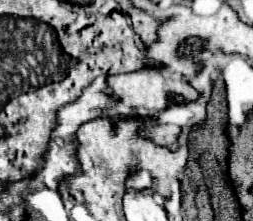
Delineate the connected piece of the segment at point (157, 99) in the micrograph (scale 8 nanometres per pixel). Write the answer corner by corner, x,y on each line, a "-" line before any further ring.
159,71
153,73
121,73
107,77
109,89
125,107
133,107
139,115
155,115
167,107
167,93
183,95
187,101
197,97
197,91
185,79
173,79

